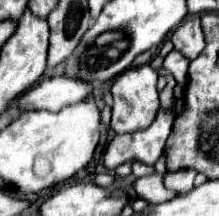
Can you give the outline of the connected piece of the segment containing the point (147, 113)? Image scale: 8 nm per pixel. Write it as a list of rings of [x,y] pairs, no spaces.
[[[133,66],[129,70],[125,70],[123,74],[119,74],[111,86],[111,94],[113,94],[113,106],[111,106],[111,128],[117,134],[125,134],[125,132],[135,132],[135,130],[143,130],[145,126],[149,126],[159,110],[159,92],[157,92],[157,78],[159,74],[149,66]]]

